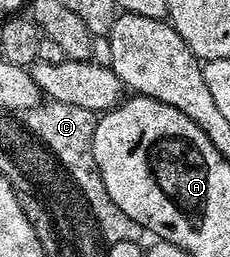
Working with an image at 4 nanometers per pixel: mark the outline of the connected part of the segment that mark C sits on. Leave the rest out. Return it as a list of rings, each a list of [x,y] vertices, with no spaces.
[[[44,101],[40,106],[33,107],[23,118],[25,127],[31,125],[35,131],[40,131],[40,135],[44,135],[44,139],[48,139],[48,143],[52,143],[52,147],[56,147],[56,155],[60,155],[60,159],[68,163],[72,175],[80,179],[80,187],[88,191],[88,199],[92,199],[92,207],[96,207],[96,213],[116,213],[112,209],[113,205],[110,205],[110,193],[106,193],[106,185],[102,185],[102,177],[98,173],[98,165],[92,152],[97,112],[81,109],[78,105]]]

